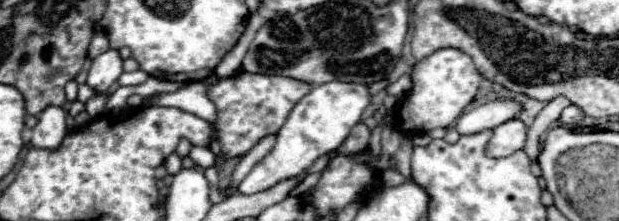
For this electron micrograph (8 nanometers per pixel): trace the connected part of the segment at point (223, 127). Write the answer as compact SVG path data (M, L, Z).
M238 72L230 78L222 78L208 86L208 96L218 110L216 130L220 136L222 152L226 158L248 154L264 136L276 134L278 126L286 122L286 114L296 102L312 90L308 82L286 76L264 76L252 72Z

